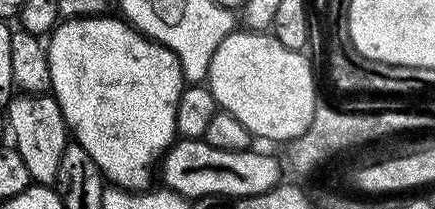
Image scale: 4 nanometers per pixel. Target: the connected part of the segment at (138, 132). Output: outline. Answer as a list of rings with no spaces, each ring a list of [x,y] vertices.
[[[111,18],[69,19],[51,32],[46,44],[51,91],[73,132],[74,142],[86,149],[114,186],[139,193],[150,184],[147,182],[151,179],[151,162],[155,158],[156,162],[176,142],[175,118],[185,80],[179,59],[169,48],[140,35],[122,18]]]

